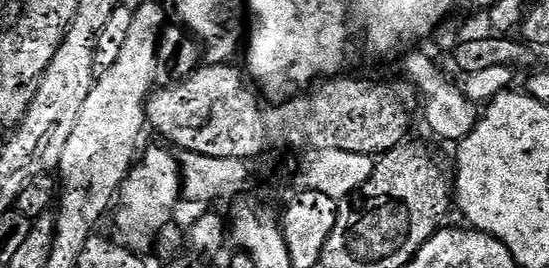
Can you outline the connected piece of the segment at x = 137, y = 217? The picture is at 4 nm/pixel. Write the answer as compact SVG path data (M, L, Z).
M159 145L142 150L137 164L127 174L123 180L123 187L117 194L118 200L123 200L123 206L115 217L115 225L119 228L118 236L122 244L128 249L144 251L143 249L149 248L150 245L152 248L156 244L158 230L172 220L171 212L174 211L175 204L180 204L181 201L179 158L170 148Z

